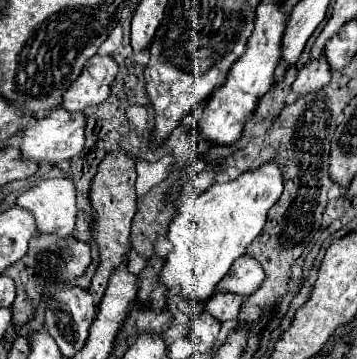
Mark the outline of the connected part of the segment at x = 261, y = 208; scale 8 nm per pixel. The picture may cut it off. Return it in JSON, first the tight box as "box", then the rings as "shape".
{"box":[160,161,282,303],"shape":[[[270,161],[256,171],[242,173],[234,181],[214,183],[196,197],[188,195],[182,199],[166,233],[172,243],[172,251],[164,259],[160,273],[162,285],[168,291],[178,287],[182,299],[206,303],[234,259],[244,255],[246,247],[262,233],[268,209],[282,195],[282,187],[278,163]]]}

